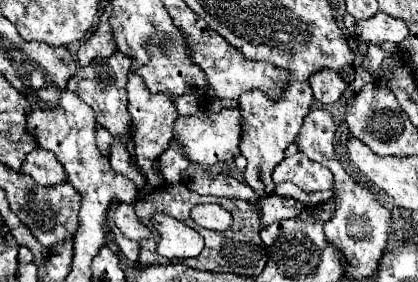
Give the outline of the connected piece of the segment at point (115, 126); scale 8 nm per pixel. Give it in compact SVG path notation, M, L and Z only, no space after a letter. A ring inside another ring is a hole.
M115 52L107 58L103 58L103 66L85 66L79 68L75 72L75 76L71 76L67 88L71 92L75 92L83 102L87 102L93 110L95 110L95 118L97 124L103 126L105 130L111 132L111 136L123 140L125 148L131 154L131 166L139 170L139 166L135 164L135 142L131 140L131 116L127 112L127 92L125 92L125 84L127 84L127 74L131 68L131 58L125 56L123 52Z

